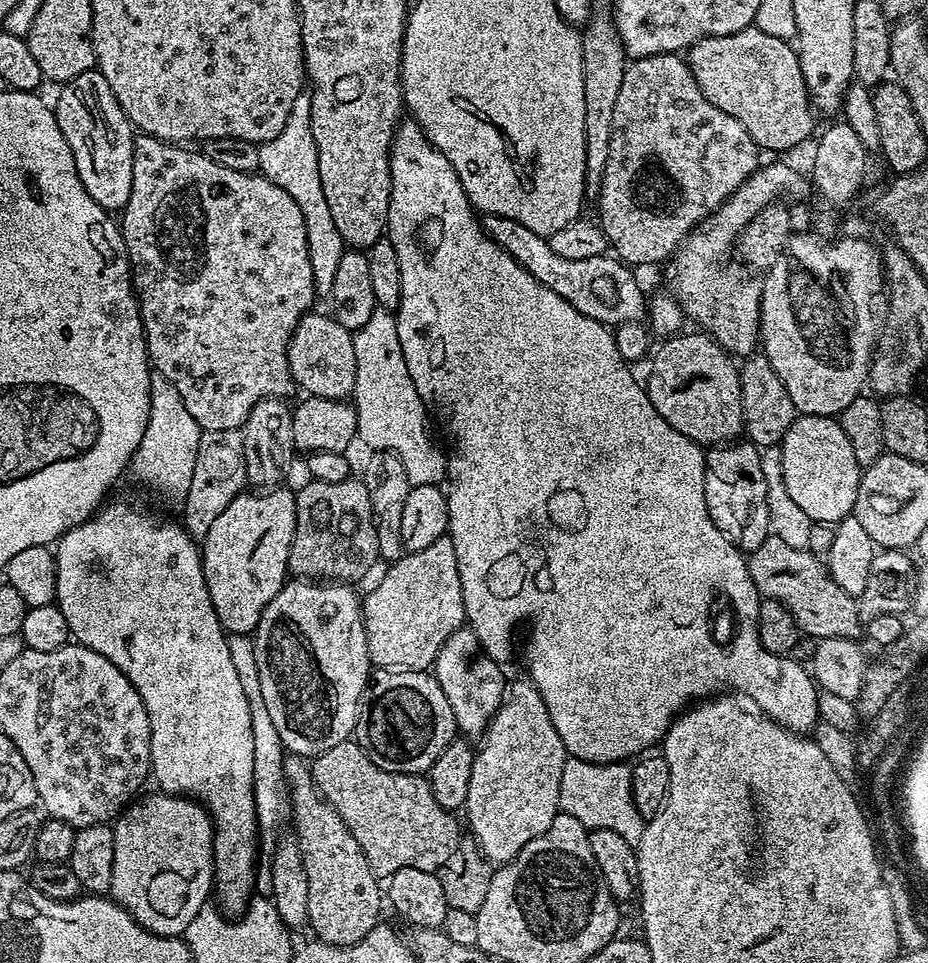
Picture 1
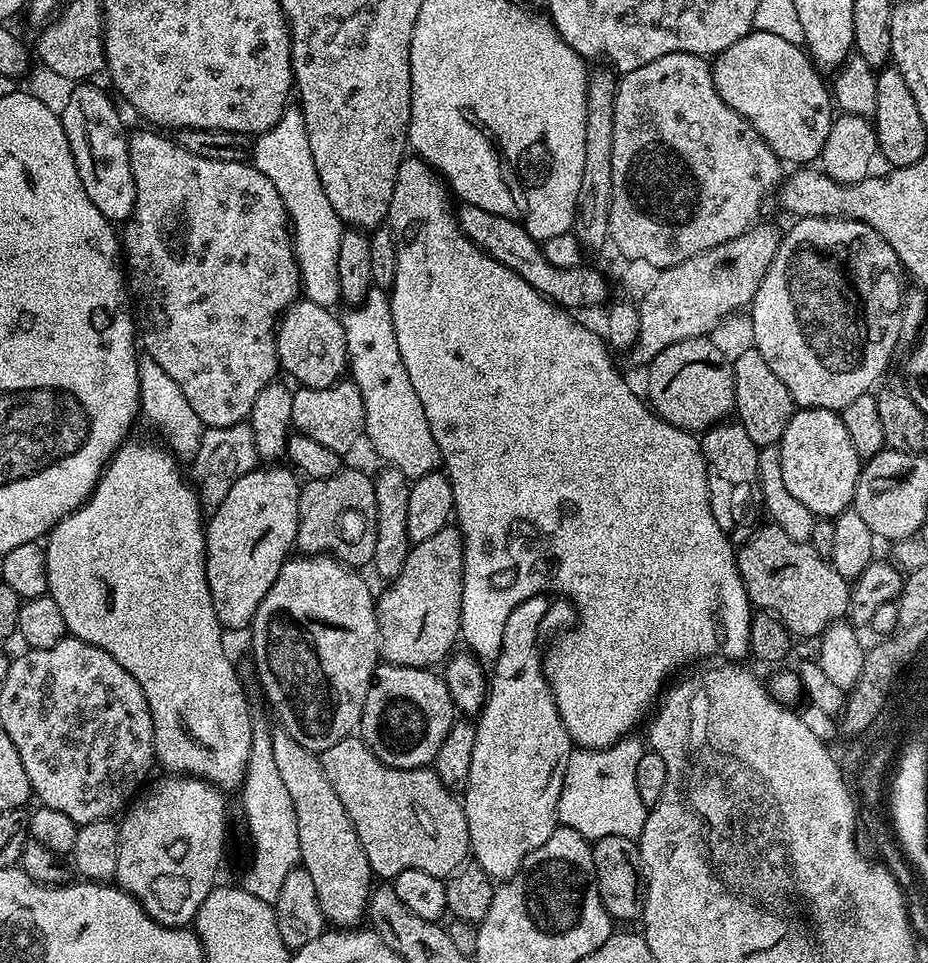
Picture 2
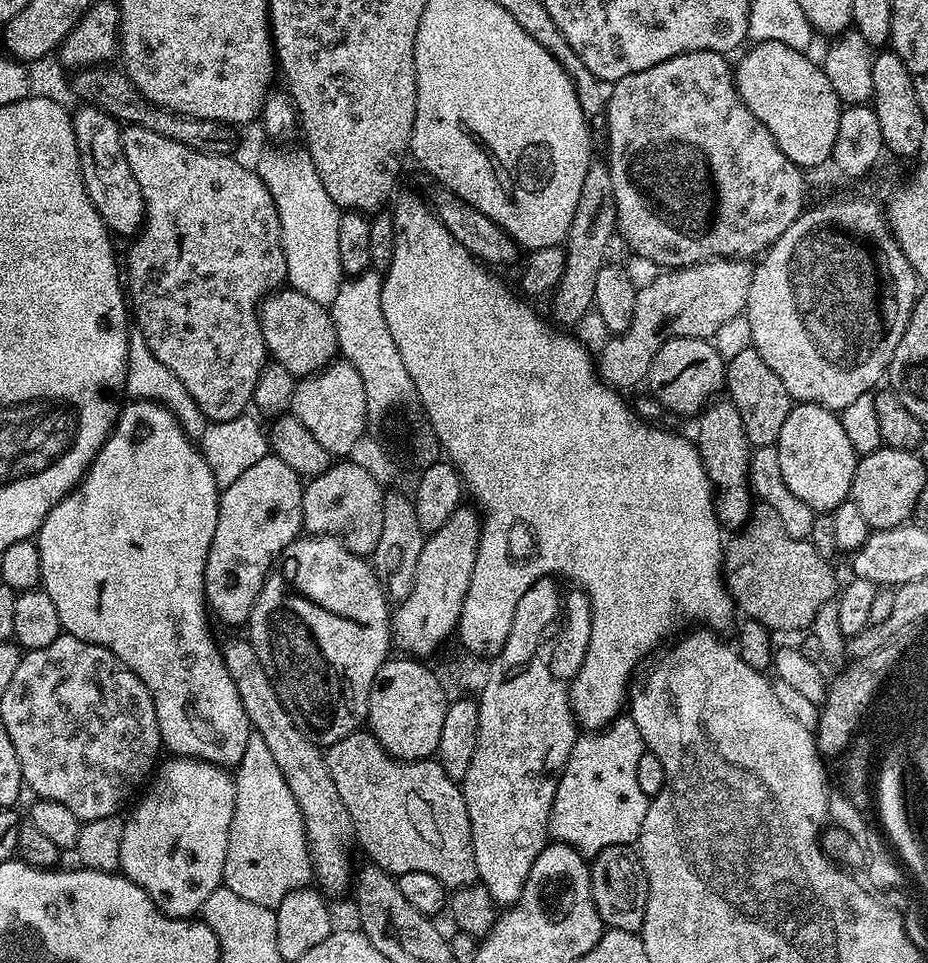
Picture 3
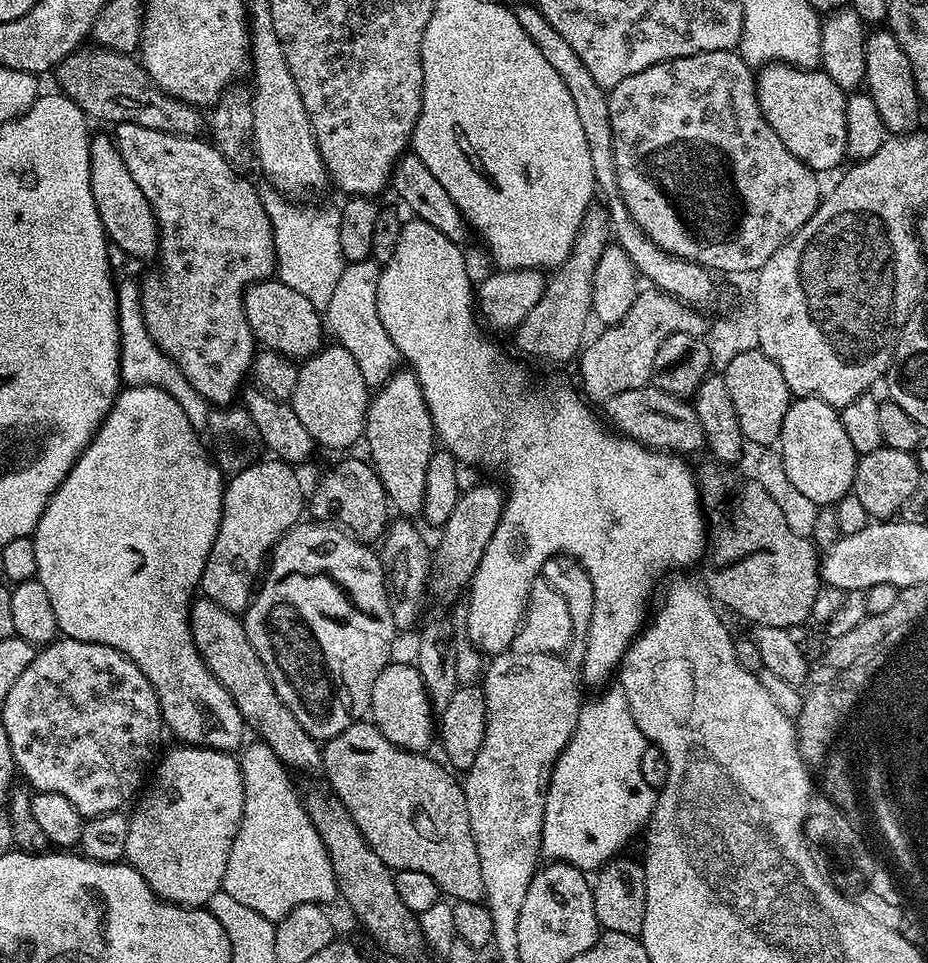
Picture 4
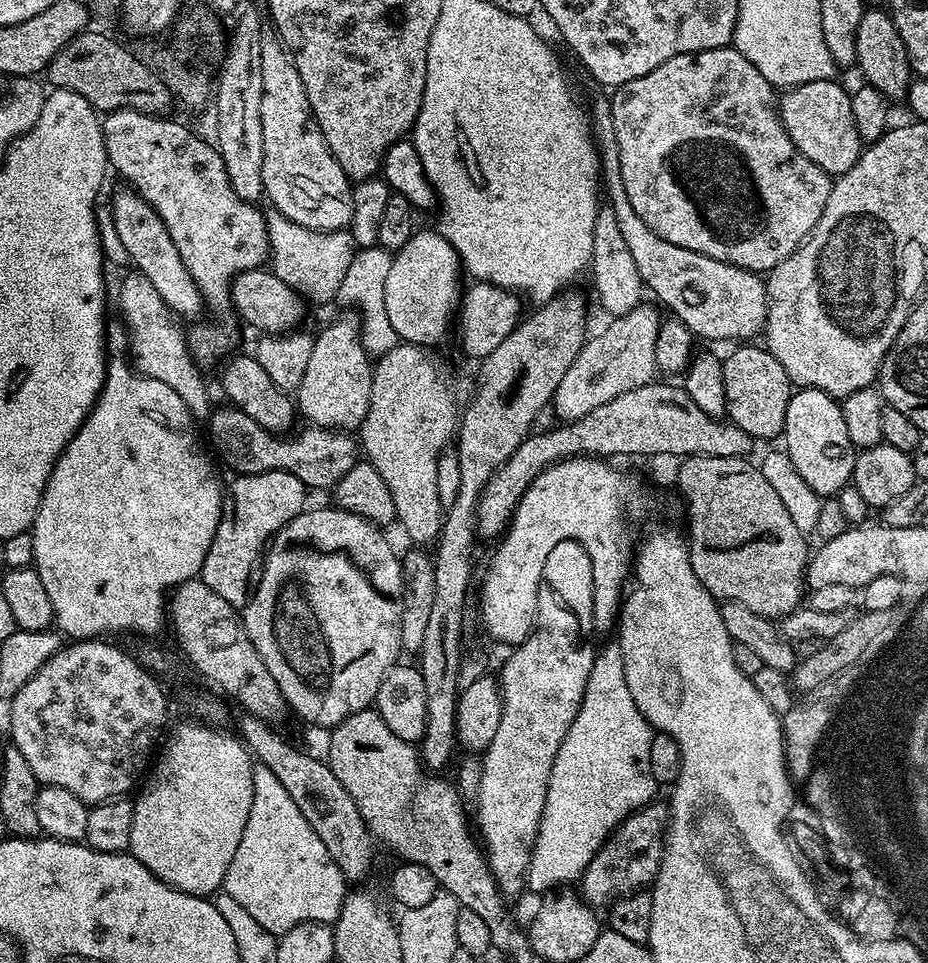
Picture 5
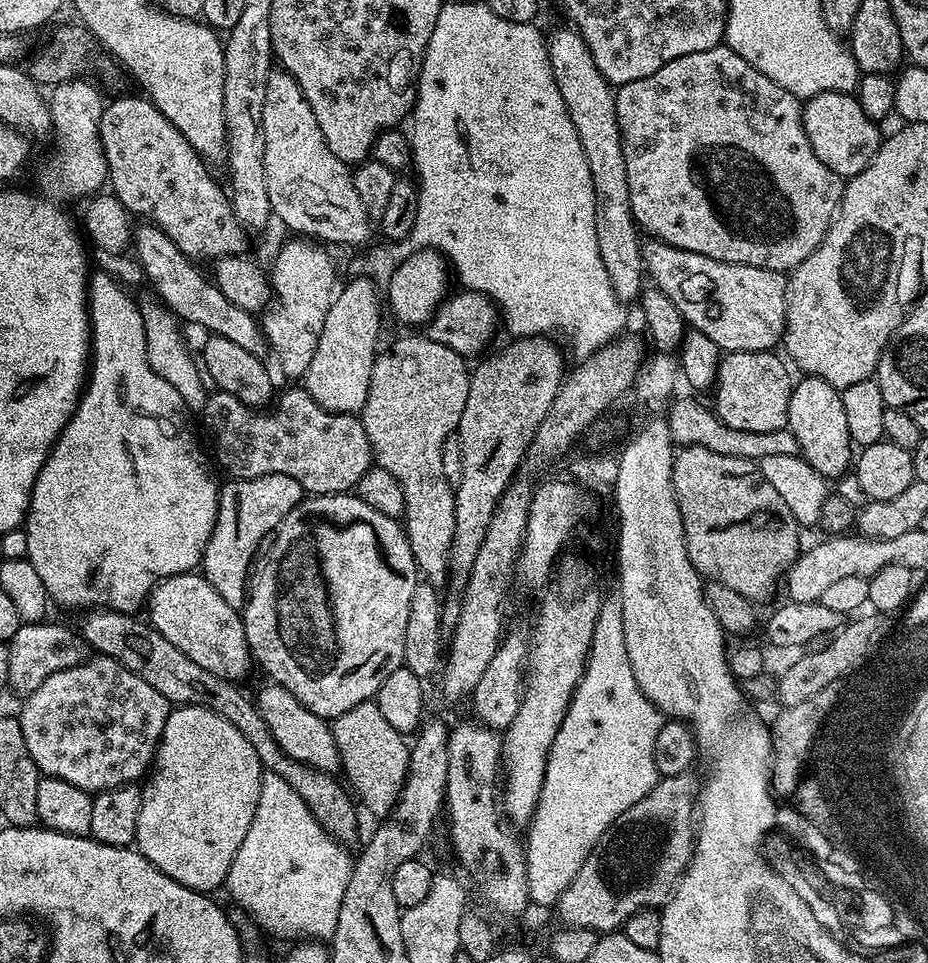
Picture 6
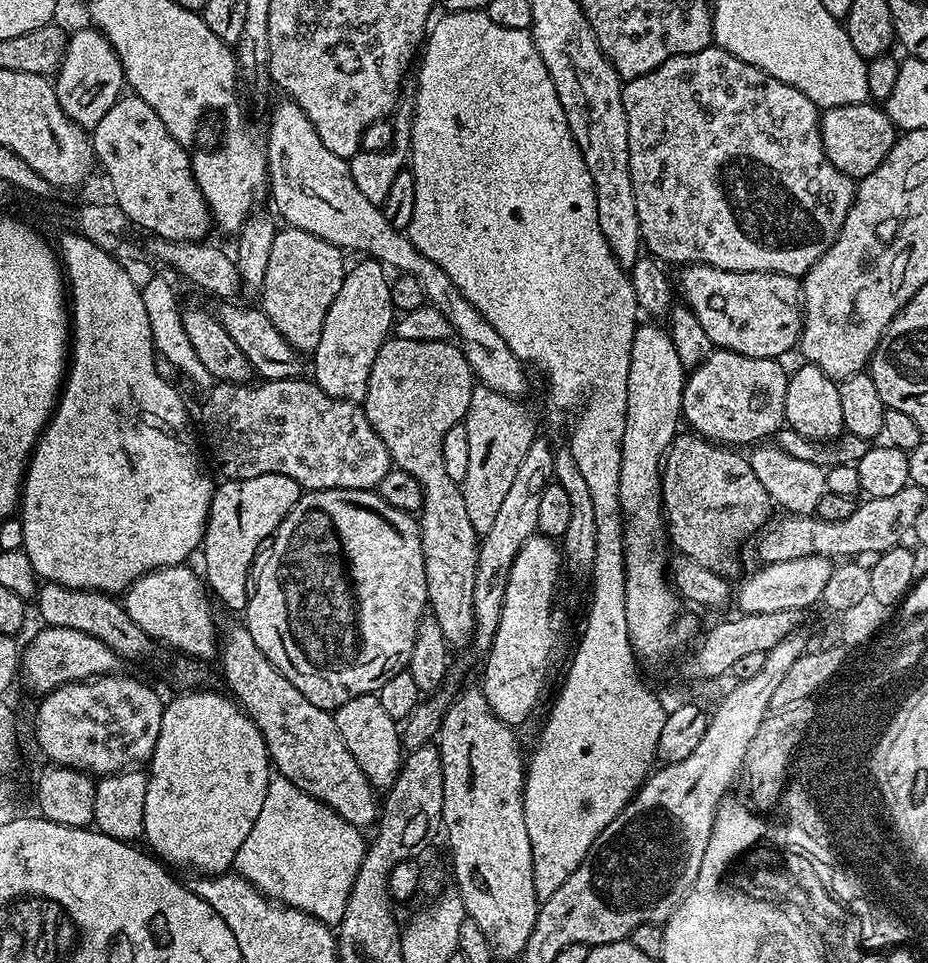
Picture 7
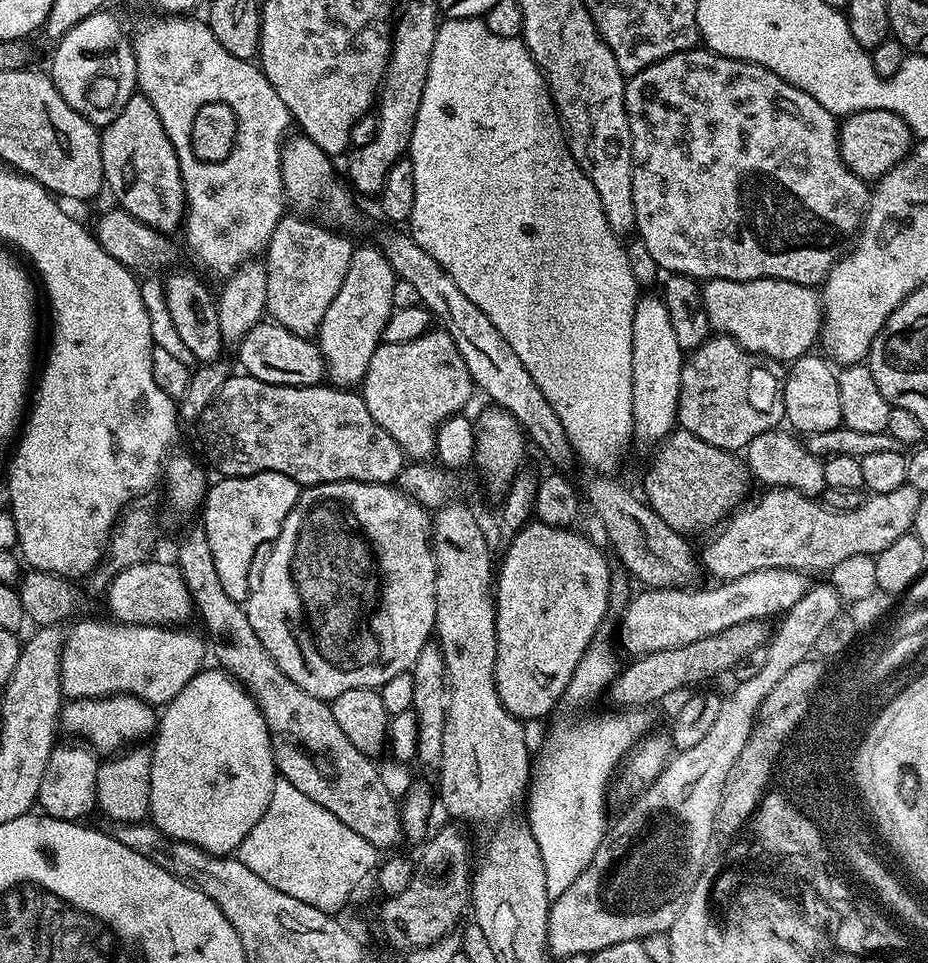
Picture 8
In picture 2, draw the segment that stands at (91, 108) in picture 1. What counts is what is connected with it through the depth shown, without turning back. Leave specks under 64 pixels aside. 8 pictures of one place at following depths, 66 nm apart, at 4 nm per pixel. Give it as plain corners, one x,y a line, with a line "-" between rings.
80,82
73,88
76,89
69,94
64,109
61,107
58,115
74,154
78,178
82,178
86,194
90,194
90,202
98,206
108,221
127,221
136,205
136,187
130,170
129,133
124,132
120,112
116,109
117,101
112,101
96,82

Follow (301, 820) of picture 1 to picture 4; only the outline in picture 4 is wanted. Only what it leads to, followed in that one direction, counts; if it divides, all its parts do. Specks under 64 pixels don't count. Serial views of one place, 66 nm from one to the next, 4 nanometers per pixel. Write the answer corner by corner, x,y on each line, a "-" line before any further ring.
207,598
197,599
193,603
190,619
198,654
202,654
214,678
218,678
218,682
226,686
230,698
234,698
245,725
251,731
253,728
255,735
270,746
270,750
274,750
274,754
278,754
281,762
293,773
319,773
324,767
321,745
306,734
306,730
302,730
302,722
298,722
298,718
290,714
290,706
278,698
278,690
274,690
274,682
270,682
270,674
266,666
262,666
262,658
258,658
258,650
254,650
246,634
243,619

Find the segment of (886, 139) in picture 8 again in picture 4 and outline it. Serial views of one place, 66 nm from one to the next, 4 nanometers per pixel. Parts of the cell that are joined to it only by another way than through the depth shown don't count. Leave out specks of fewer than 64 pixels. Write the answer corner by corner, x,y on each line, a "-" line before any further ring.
765,64
756,76
756,101
760,103
762,114
770,126
774,126
774,134
782,138
782,146
794,154
804,165
817,174
828,172
840,163
845,163
846,150
846,92
837,86
822,70
796,68
793,64

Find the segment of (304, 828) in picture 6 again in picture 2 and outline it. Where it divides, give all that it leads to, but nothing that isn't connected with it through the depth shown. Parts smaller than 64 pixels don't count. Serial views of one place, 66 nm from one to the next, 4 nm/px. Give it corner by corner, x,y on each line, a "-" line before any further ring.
258,710
252,712
252,733
250,734
250,758
246,762
244,782
238,789
240,808
244,811
244,824
248,827
248,840
252,843
252,861
248,864
248,873
242,880
242,887
254,898
262,898
262,902
275,905
278,894
282,890
282,882
286,882
286,874
300,864
300,847
298,846
298,818
294,818
294,802
290,802
290,794
282,783
278,766
274,759
274,742
272,741
273,725

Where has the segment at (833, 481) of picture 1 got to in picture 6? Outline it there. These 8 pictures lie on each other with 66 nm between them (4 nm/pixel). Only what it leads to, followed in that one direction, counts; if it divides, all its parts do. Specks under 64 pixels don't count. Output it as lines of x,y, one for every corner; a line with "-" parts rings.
804,376
795,381
790,394
787,428
798,442
804,461
820,476
839,478
849,471
854,460
854,445
850,430
846,430
846,414
842,411
840,392
830,386
830,382
817,376

